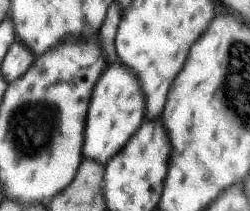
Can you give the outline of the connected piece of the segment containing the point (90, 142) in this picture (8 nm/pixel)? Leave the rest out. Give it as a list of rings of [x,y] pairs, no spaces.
[[[121,60],[114,61],[102,74],[101,80],[94,88],[93,100],[89,107],[89,120],[86,124],[84,159],[88,157],[106,166],[137,135],[137,131],[145,123],[148,104],[138,75]]]

